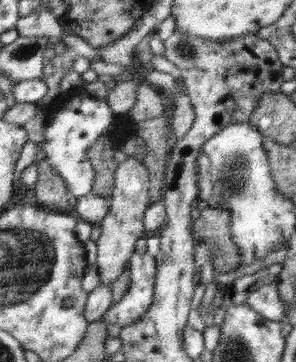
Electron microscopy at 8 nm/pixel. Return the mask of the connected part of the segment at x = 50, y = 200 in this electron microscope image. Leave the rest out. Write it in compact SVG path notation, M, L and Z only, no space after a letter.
M47 159L38 164L40 177L35 186L38 201L54 211L68 214L75 212L76 199L69 190L65 177Z

